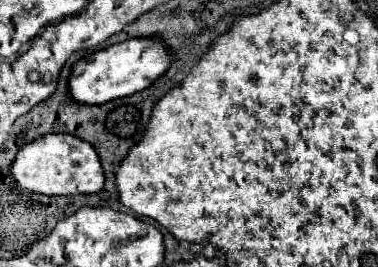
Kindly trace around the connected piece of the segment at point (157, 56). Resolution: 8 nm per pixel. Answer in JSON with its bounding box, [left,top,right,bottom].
[69,39,171,105]

